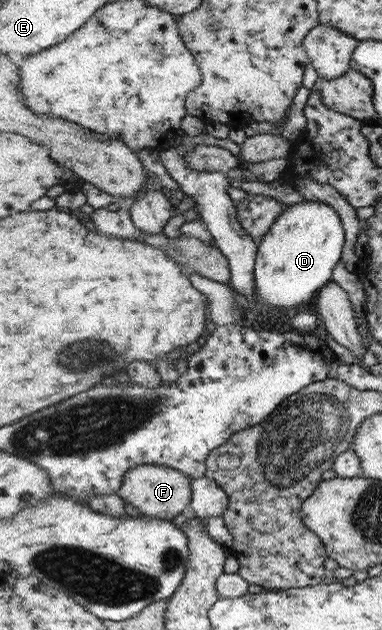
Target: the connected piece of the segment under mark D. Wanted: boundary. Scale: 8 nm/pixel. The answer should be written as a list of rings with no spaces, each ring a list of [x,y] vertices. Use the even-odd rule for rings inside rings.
[[[302,201],[292,204],[279,215],[270,231],[261,237],[255,260],[255,295],[263,305],[263,321],[283,326],[283,317],[290,315],[301,305],[309,303],[319,289],[333,277],[335,267],[341,261],[345,232],[337,209],[321,201]]]

